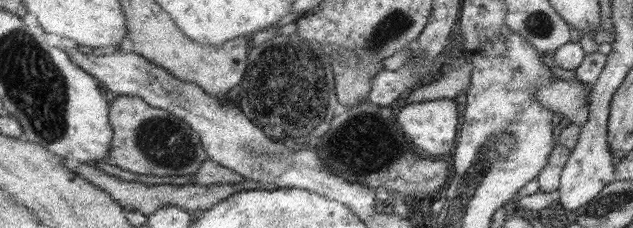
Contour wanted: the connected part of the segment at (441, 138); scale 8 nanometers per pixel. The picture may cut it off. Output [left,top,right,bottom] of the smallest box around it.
[395,99,457,155]

